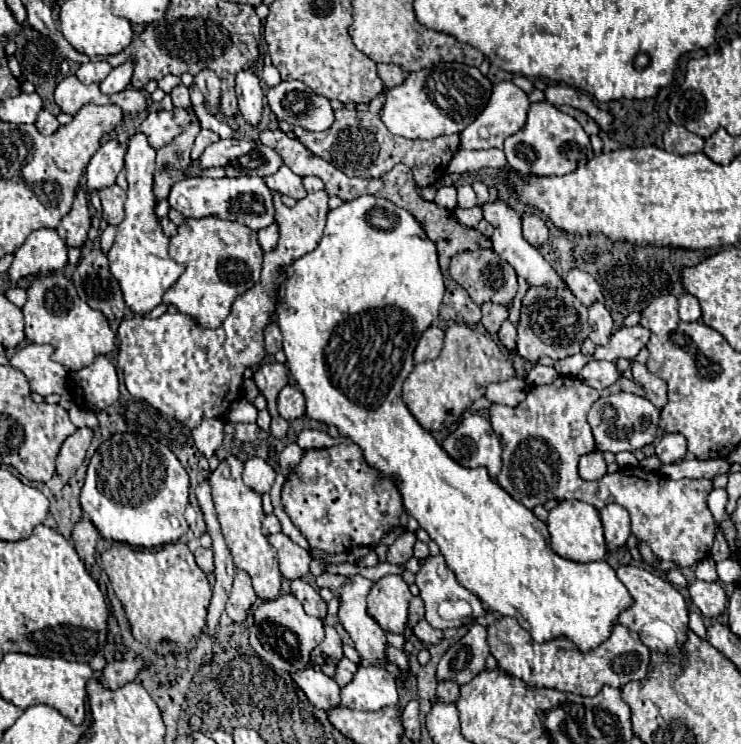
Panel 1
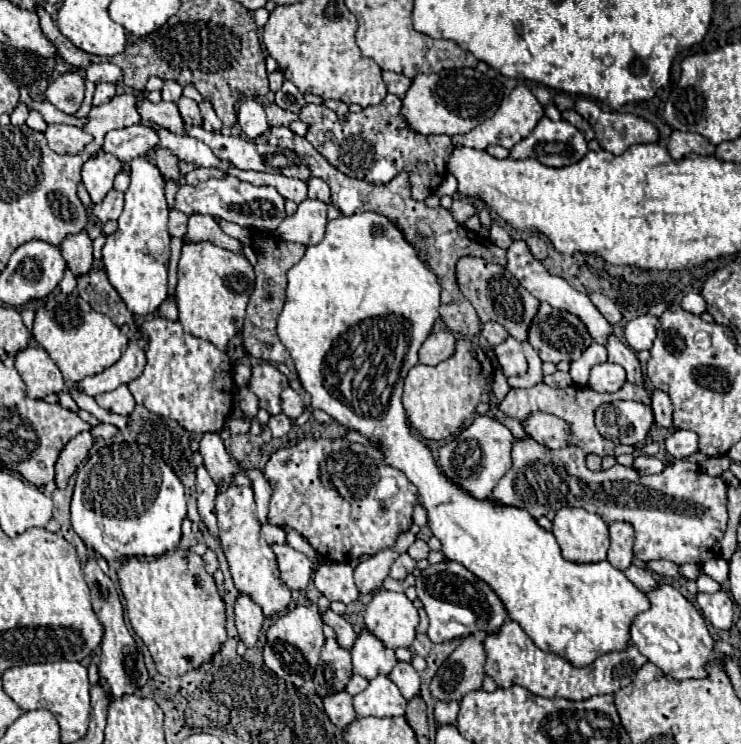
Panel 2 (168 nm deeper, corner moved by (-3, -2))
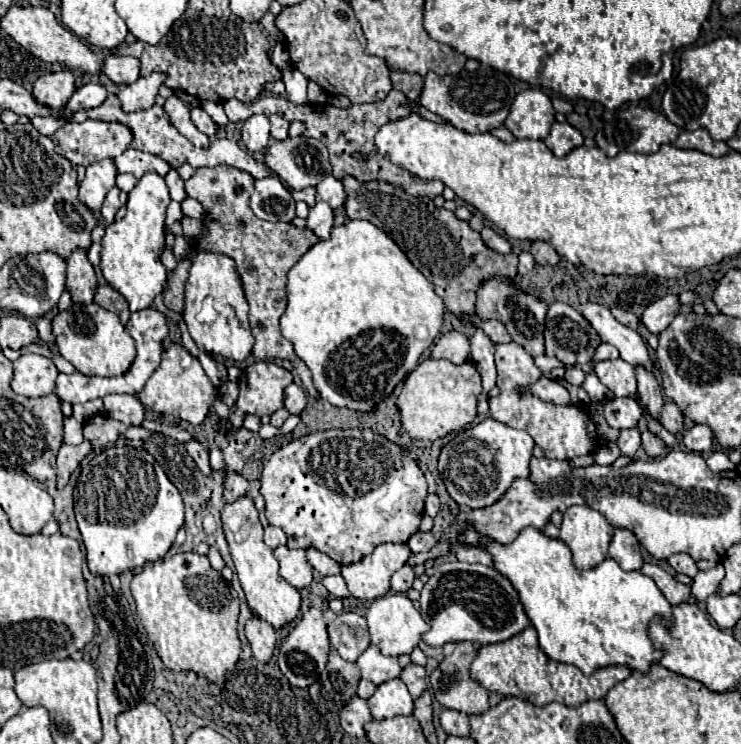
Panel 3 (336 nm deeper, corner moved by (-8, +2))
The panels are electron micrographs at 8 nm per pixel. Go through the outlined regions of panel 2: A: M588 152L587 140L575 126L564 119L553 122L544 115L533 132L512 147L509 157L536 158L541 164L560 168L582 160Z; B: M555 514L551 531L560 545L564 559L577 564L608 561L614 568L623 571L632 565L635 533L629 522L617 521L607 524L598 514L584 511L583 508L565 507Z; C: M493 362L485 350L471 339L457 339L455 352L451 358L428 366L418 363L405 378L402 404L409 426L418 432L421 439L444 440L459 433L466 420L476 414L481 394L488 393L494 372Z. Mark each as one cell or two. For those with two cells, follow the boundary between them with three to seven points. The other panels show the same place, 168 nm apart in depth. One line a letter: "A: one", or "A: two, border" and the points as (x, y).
A: one
B: two, border (609, 524), (607, 526), (607, 560)
C: one

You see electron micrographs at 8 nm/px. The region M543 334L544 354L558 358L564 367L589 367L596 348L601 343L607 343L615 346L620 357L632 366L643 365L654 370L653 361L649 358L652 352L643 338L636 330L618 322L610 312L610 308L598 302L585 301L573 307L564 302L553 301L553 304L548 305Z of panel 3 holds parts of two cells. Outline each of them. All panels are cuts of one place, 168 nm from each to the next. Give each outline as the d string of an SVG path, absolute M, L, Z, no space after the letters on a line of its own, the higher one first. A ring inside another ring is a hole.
M553 301L553 304L548 305L543 334L544 354L558 358L564 367L589 367L593 353L602 343L592 324L577 312L576 307L564 304L564 302Z
M585 301L578 304L576 310L592 324L602 343L617 348L623 360L632 366L643 365L654 370L653 361L649 358L652 352L646 342L636 330L618 322L610 312L610 308L598 302Z

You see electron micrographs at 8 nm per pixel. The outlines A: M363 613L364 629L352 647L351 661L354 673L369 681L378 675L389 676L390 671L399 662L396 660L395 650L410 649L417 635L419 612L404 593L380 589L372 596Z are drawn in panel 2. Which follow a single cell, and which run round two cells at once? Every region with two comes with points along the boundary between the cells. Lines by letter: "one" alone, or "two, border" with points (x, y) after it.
A: two, border (364, 629), (367, 629), (385, 647), (394, 650)

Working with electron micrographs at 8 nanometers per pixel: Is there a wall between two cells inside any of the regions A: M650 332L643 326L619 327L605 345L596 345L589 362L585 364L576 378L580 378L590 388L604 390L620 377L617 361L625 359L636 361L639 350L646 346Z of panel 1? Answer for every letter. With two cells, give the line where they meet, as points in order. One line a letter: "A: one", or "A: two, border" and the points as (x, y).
A: two, border (591, 358), (612, 361), (616, 365)

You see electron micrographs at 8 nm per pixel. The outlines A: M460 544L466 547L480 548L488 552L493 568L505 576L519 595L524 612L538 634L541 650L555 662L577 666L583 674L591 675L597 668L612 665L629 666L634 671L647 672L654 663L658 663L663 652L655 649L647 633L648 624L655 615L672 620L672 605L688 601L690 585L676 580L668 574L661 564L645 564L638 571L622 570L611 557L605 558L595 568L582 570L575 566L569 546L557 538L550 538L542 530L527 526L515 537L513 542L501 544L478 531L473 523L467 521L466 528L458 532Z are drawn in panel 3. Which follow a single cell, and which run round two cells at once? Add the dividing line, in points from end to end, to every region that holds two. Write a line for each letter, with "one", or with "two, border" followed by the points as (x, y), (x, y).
A: two, border (637, 571), (648, 575), (662, 595), (672, 604)

